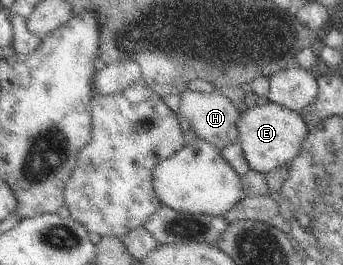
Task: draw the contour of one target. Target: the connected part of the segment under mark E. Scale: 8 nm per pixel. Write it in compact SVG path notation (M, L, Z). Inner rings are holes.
M272 102L254 106L242 113L237 130L250 169L264 174L277 167L291 164L301 152L301 143L308 135L306 124L300 114Z

